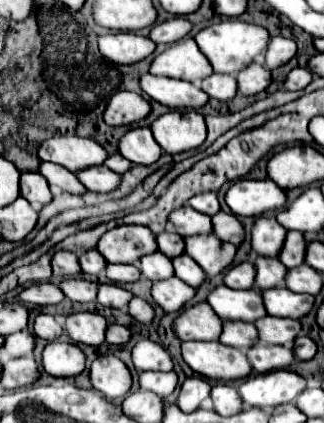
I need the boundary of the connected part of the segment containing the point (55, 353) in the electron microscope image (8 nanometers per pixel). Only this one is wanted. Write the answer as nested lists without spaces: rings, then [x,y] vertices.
[[[51,341],[43,349],[43,369],[53,377],[75,377],[85,369],[85,353],[63,341]]]

